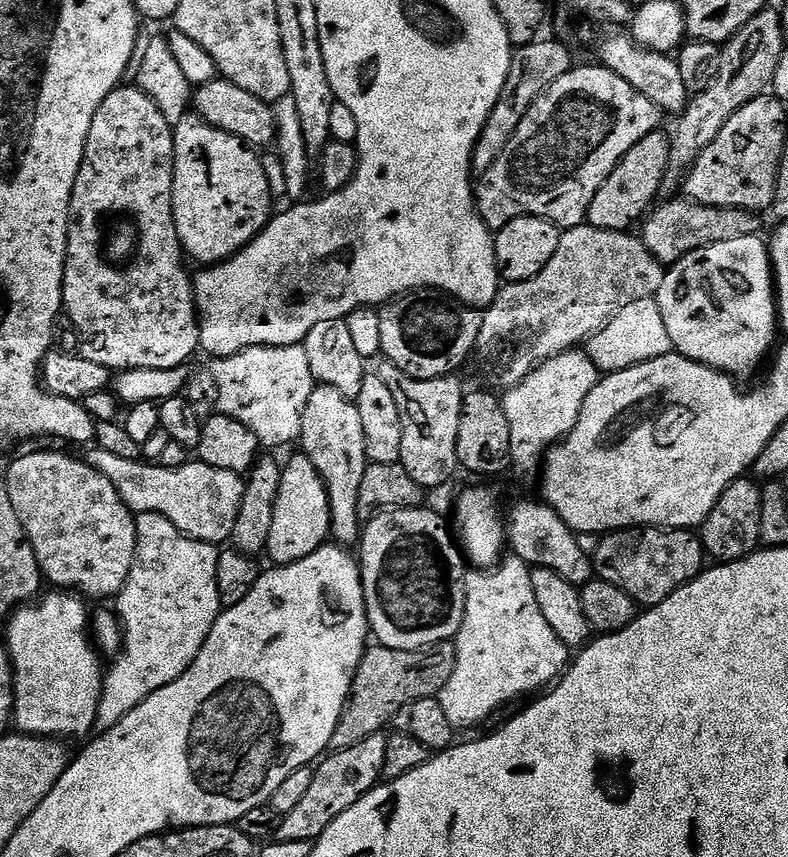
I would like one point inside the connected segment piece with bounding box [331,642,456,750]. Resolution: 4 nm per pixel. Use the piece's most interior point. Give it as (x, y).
(386, 680)

